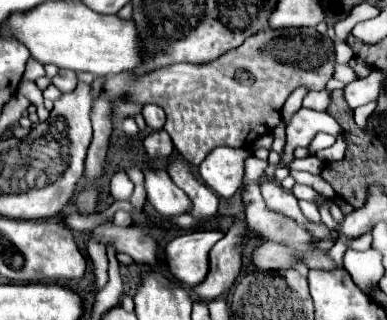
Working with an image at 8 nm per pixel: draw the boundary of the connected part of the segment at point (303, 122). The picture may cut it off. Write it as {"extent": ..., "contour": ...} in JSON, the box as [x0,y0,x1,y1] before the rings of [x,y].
{"extent":[262,108,341,178],"contour":[[[309,108],[297,110],[287,124],[287,142],[285,142],[281,160],[277,164],[269,165],[262,178],[273,176],[277,168],[293,162],[293,158],[295,158],[293,150],[299,146],[309,148],[309,144],[317,132],[329,132],[329,134],[337,136],[341,132],[341,128],[339,128],[337,120],[333,116],[329,116],[327,112],[317,112],[317,110],[309,110]]]}

